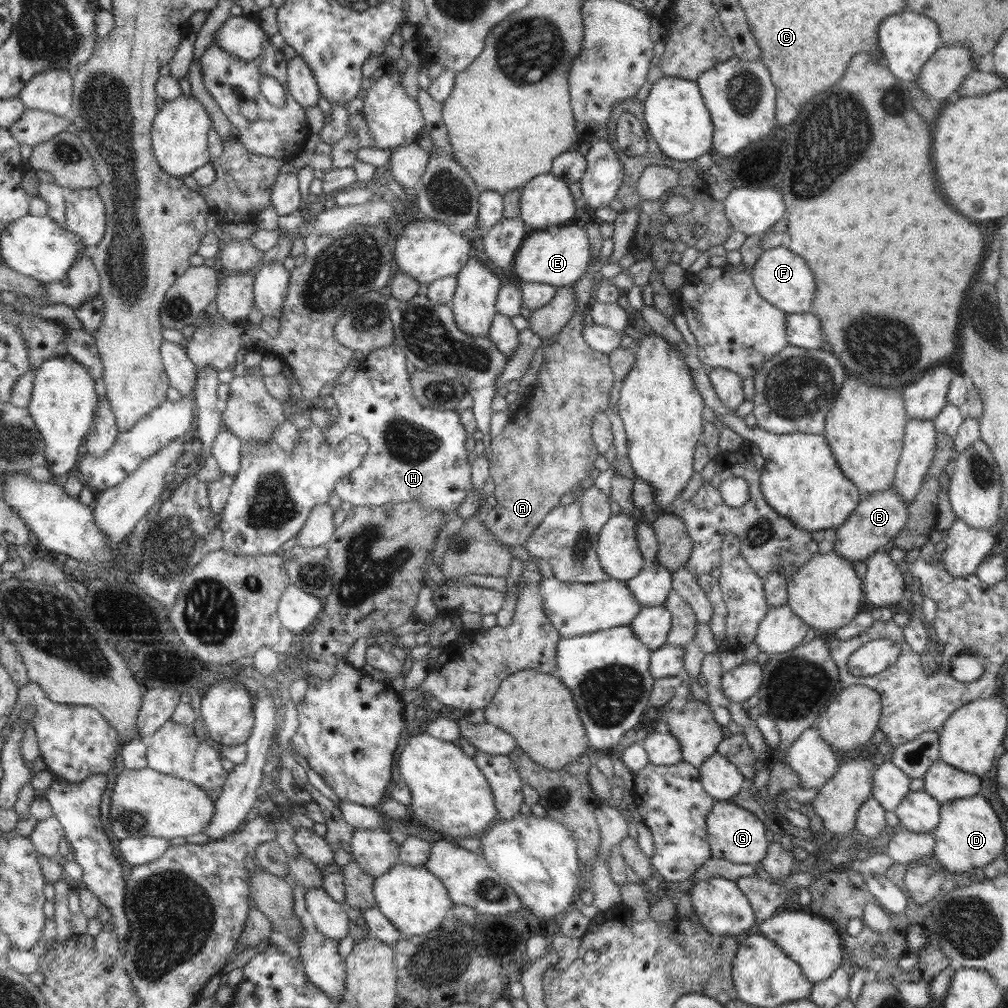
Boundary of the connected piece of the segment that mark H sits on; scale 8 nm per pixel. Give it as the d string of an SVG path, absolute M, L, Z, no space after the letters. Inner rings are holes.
M396 342L374 349L358 363L356 377L349 384L338 385L332 395L339 410L336 422L325 429L326 440L336 447L351 434L366 437L369 449L364 460L348 476L338 480L335 493L342 502L356 507L373 507L388 503L401 503L416 499L426 509L442 509L450 513L458 508L472 487L471 465L468 461L466 440L469 435L455 410L434 411L424 408L414 396L410 385L411 375L406 365L406 355Z

